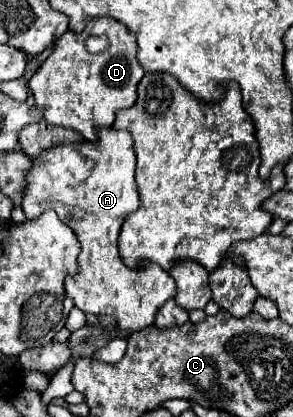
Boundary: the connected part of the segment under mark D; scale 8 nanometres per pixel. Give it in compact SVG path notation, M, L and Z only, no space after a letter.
M102 19L102 27L92 21L82 33L66 31L56 43L50 57L38 67L28 87L36 99L36 107L44 109L44 119L52 125L76 129L86 141L96 141L98 127L110 127L114 123L116 111L132 107L136 101L136 85L144 75L136 59L136 37L128 33L126 25L118 23L118 51L88 53L84 47L86 37L100 35L110 29L110 21Z

